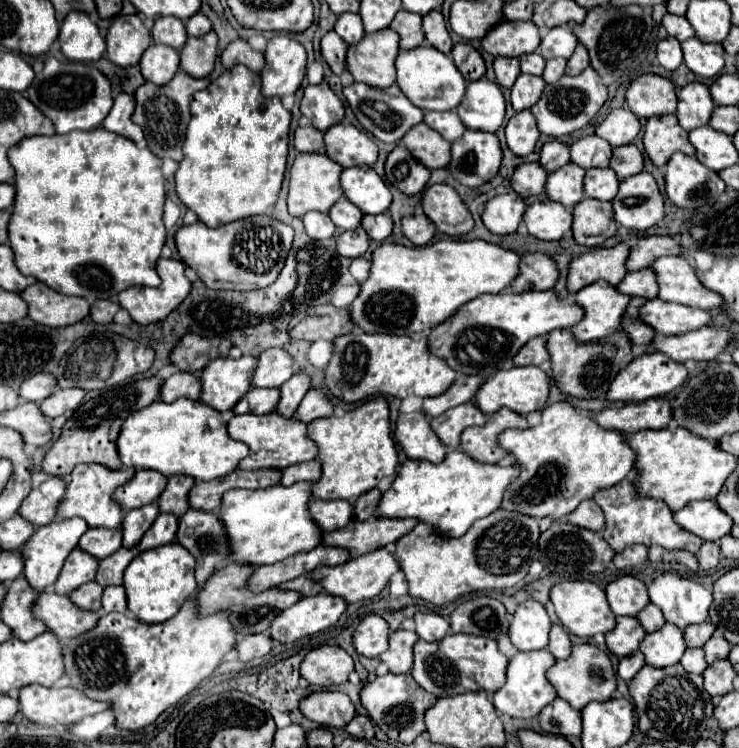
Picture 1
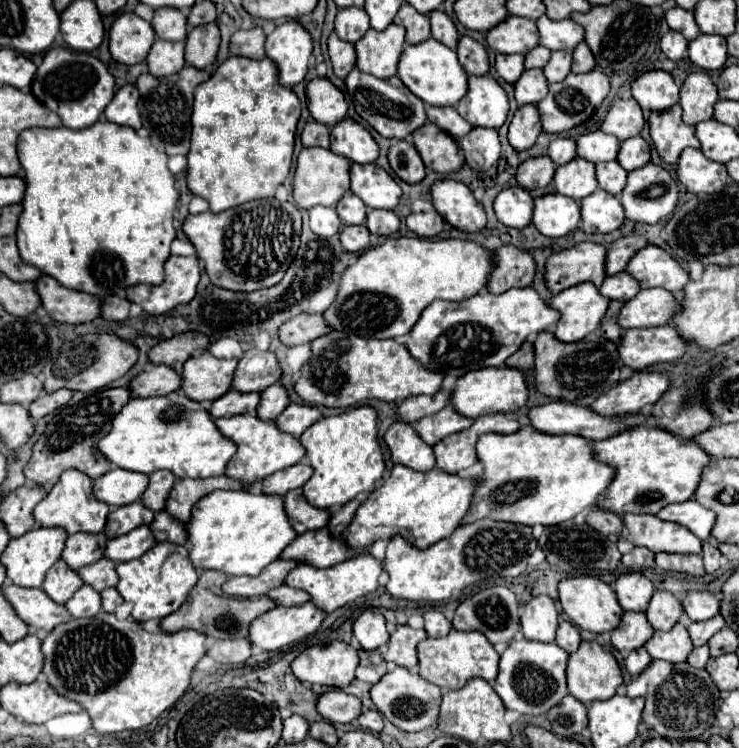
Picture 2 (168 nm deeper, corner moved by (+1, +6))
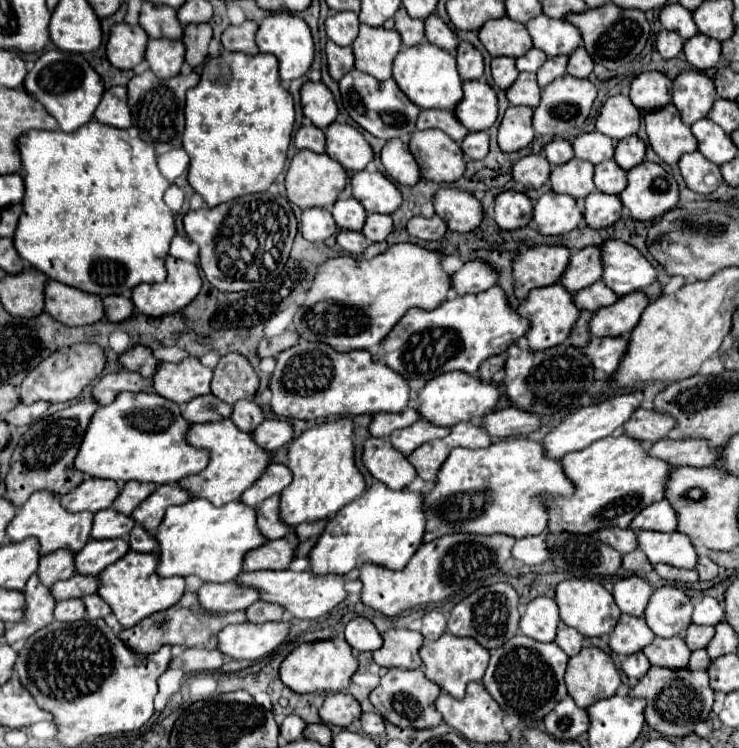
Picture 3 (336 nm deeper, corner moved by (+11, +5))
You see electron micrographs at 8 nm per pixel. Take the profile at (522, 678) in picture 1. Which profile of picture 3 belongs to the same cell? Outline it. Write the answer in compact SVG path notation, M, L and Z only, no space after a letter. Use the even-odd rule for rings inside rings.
M518 634L492 652L482 684L506 714L518 714L522 720L542 720L552 712L556 702L568 696L564 684L566 664L568 656L558 644L544 644Z

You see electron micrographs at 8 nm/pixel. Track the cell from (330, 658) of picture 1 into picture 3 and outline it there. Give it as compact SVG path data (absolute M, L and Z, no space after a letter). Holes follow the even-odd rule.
M320 640L310 644L300 644L290 652L280 666L280 680L298 694L312 692L342 692L348 688L352 674L358 668L358 658L346 640Z

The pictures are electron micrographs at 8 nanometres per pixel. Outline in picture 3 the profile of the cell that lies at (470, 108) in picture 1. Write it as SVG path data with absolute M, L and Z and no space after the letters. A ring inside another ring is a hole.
M480 80L464 82L464 98L454 114L470 132L488 130L498 118L498 98L494 88Z

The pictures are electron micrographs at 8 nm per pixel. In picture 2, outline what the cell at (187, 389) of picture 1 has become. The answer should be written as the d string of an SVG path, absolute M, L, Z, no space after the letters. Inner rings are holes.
M154 365L150 371L140 373L130 381L130 389L134 397L154 397L154 395L168 395L182 387L182 377L178 371L170 369L168 365Z

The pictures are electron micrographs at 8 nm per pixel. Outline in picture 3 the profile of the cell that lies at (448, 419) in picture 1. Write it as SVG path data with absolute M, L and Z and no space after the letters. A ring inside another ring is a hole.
M418 420L416 424L412 424L412 426L404 428L404 430L396 430L390 440L392 440L392 446L398 452L408 456L418 446L422 446L422 444L426 444L430 440L436 440L436 438L444 438L448 432L450 432L448 428L434 426L428 420Z

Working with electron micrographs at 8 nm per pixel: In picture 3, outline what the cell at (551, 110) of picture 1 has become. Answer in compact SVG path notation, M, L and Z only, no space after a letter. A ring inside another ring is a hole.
M568 74L556 78L556 82L550 82L544 92L538 108L534 110L534 130L540 136L562 136L578 126L584 124L584 120L590 114L592 102L596 98L596 86L590 80L578 80Z

